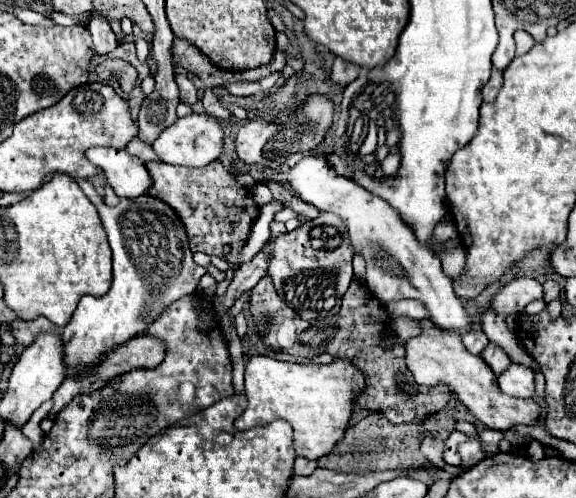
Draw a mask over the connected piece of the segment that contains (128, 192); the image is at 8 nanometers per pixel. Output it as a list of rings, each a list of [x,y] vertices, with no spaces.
[[[91,147],[87,151],[87,159],[105,171],[107,183],[119,197],[137,199],[145,195],[153,185],[145,163],[129,155],[125,149]]]

